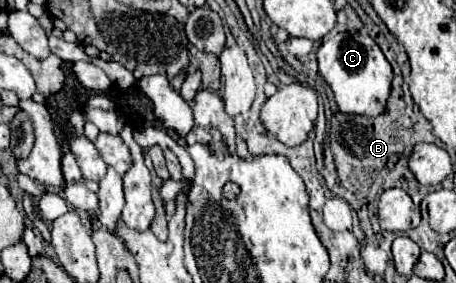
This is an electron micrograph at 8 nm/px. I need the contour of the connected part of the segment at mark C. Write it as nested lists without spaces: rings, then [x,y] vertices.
[[[343,31],[323,39],[317,51],[317,61],[319,61],[319,75],[333,89],[339,111],[367,117],[377,117],[385,111],[385,103],[391,93],[393,71],[379,45],[367,33]]]

